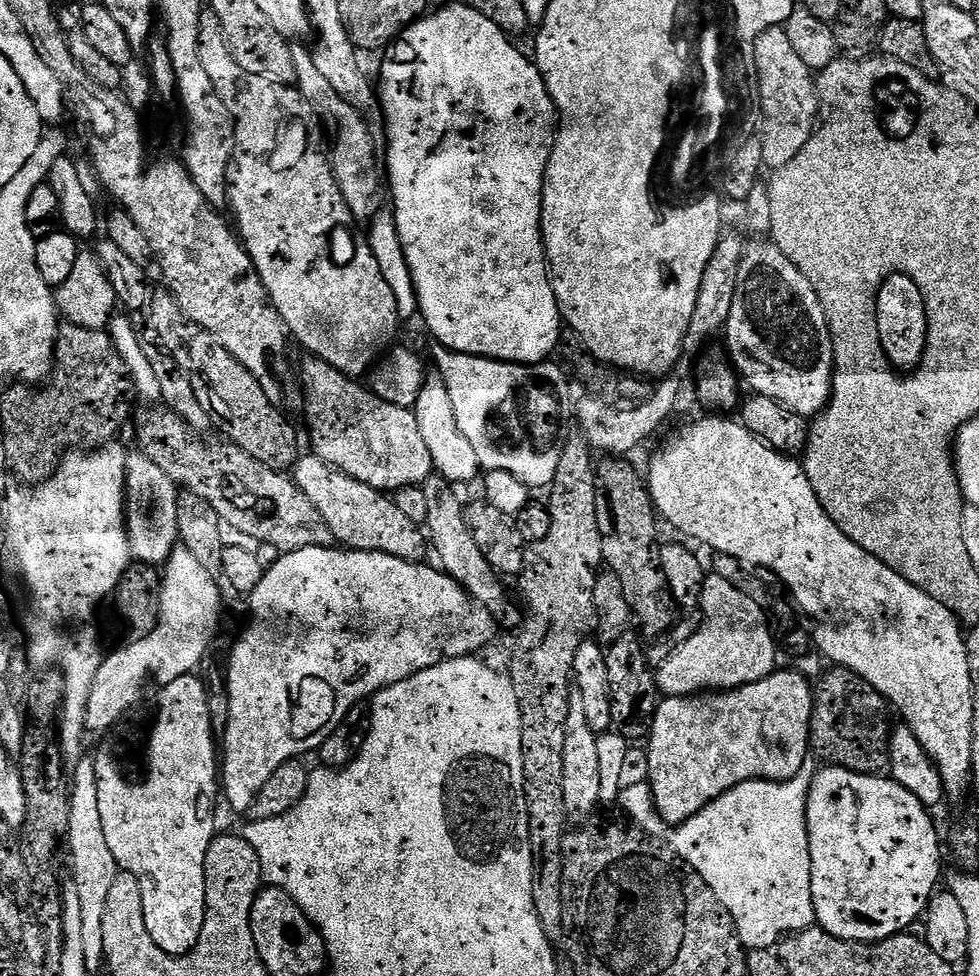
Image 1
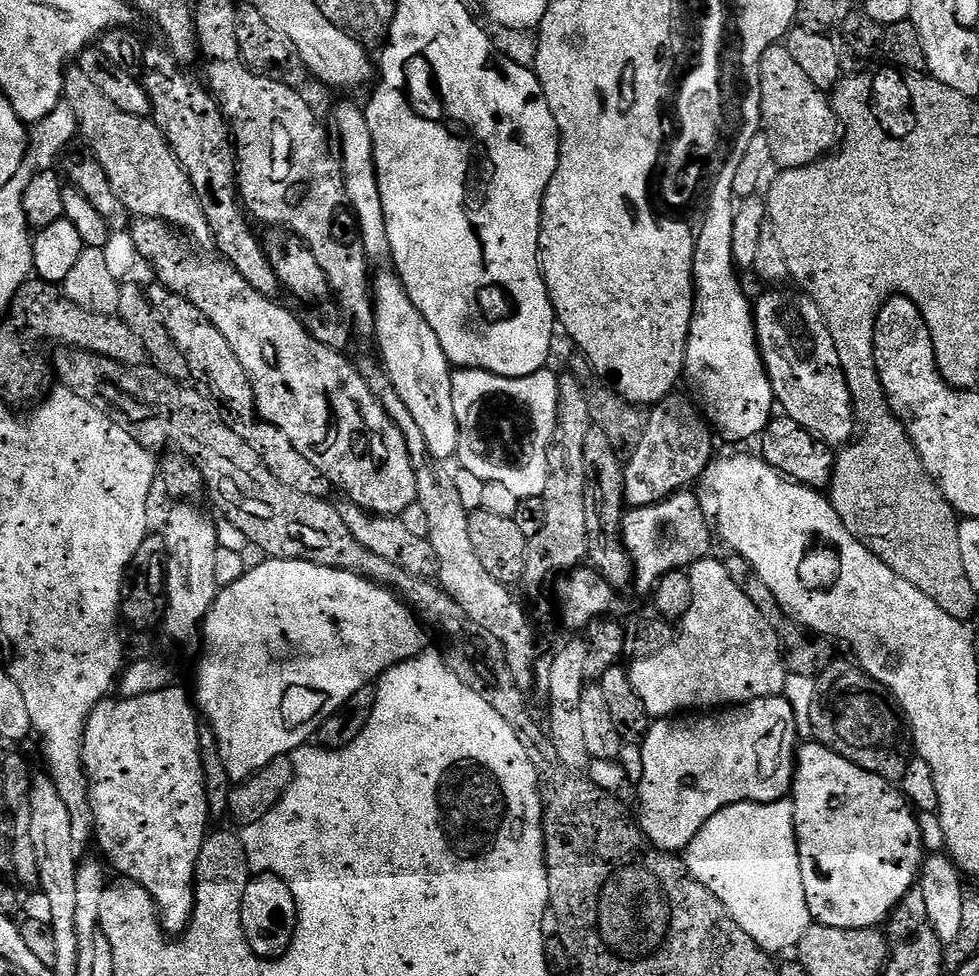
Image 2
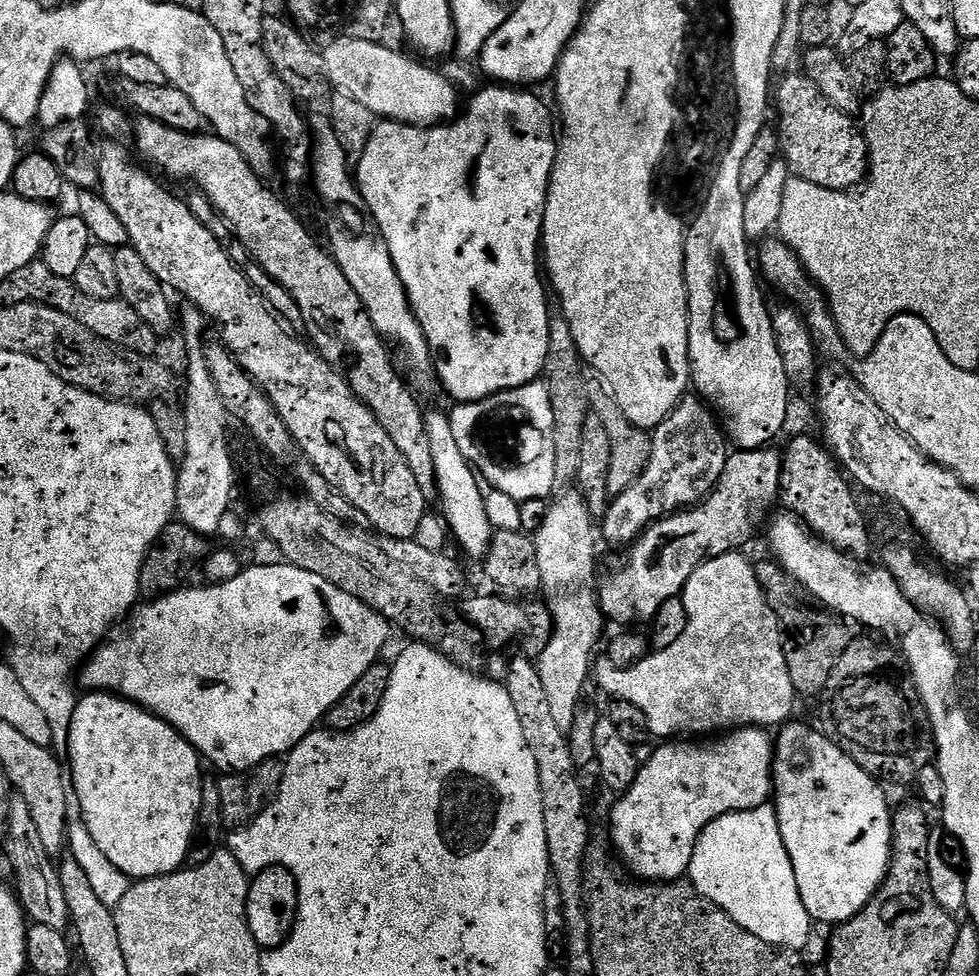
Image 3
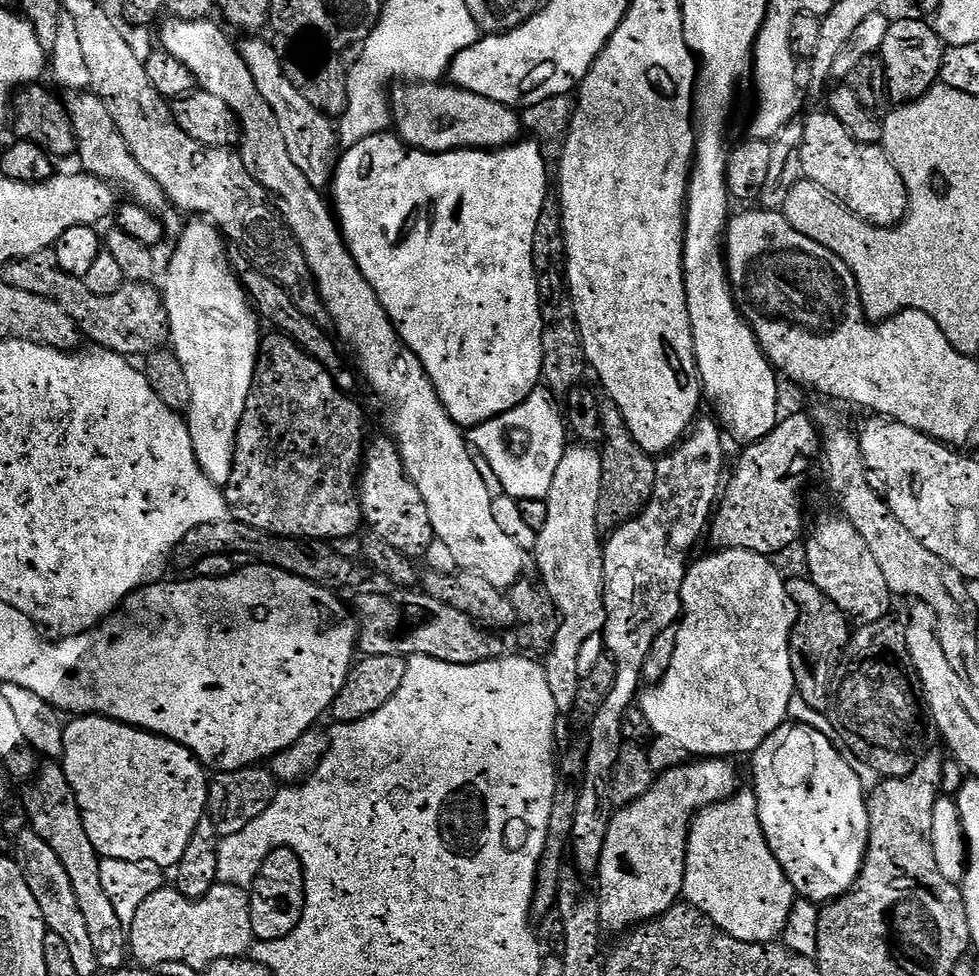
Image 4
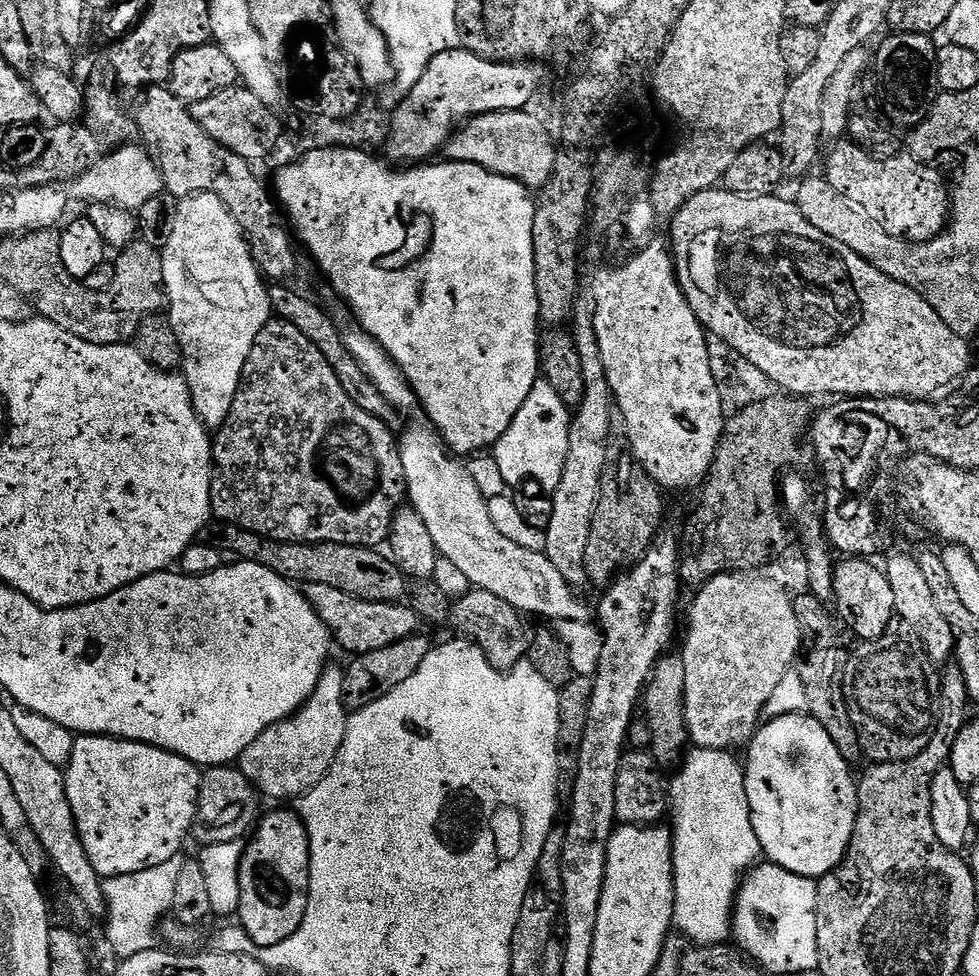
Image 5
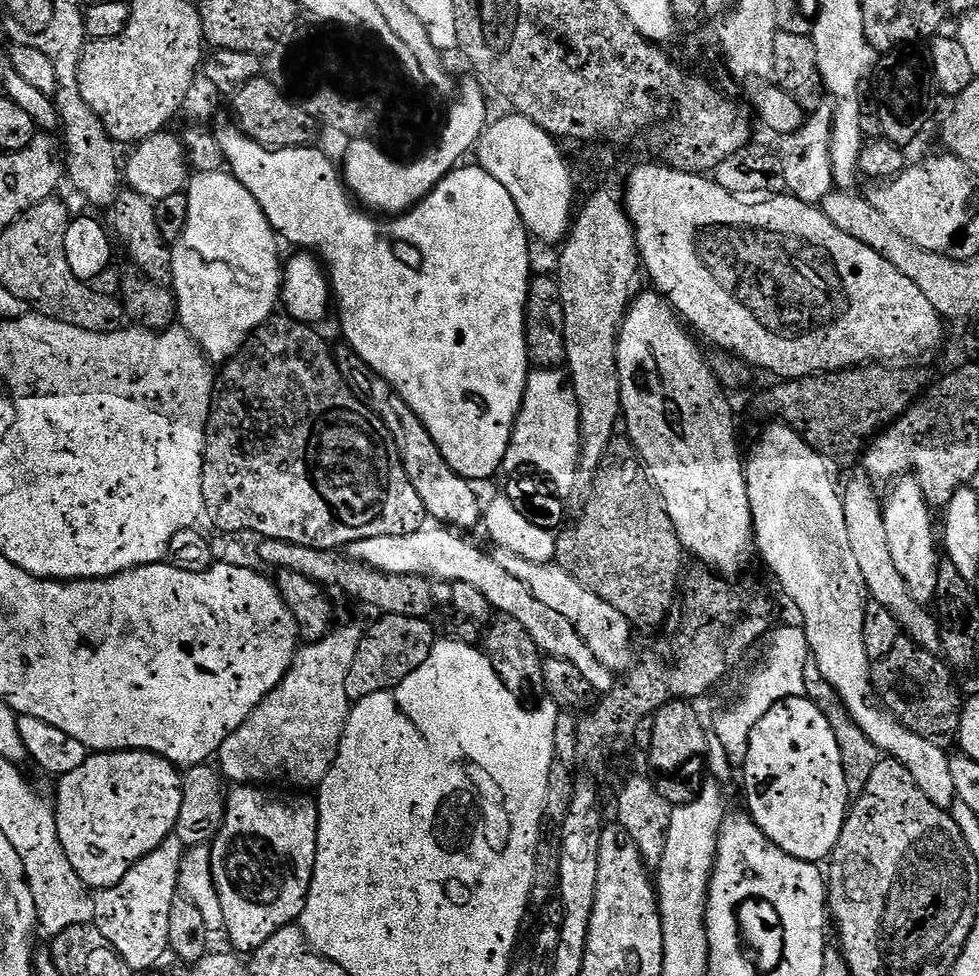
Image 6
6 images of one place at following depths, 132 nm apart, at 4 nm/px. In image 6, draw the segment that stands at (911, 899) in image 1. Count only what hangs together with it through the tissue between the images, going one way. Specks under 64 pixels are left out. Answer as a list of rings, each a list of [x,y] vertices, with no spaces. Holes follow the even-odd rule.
[[[807,696],[786,698],[784,701],[778,702],[772,709],[766,711],[766,714],[762,715],[758,724],[754,726],[752,733],[749,734],[746,760],[742,767],[742,774],[744,774],[744,800],[748,803],[747,815],[762,830],[762,834],[766,834],[766,838],[771,844],[778,846],[786,854],[790,854],[802,862],[819,865],[821,862],[827,861],[842,834],[844,820],[848,817],[848,809],[850,807],[848,776],[844,773],[844,756],[840,752],[843,752],[842,746],[826,718],[826,714],[822,714],[819,706],[813,700],[809,700]]]

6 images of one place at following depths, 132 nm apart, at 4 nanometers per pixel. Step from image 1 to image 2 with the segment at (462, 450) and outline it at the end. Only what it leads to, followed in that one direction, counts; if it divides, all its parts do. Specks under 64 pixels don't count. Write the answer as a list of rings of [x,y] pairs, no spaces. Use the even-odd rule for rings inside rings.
[[[380,270],[372,280],[372,298],[376,310],[375,340],[380,346],[379,359],[387,372],[398,398],[406,402],[406,408],[414,417],[414,422],[426,437],[429,457],[433,461],[448,460],[460,450],[460,427],[454,418],[454,394],[452,393],[453,365],[448,363],[438,342],[438,334],[430,330],[430,322],[422,318],[418,306],[410,302],[404,284],[399,276],[388,270]]]

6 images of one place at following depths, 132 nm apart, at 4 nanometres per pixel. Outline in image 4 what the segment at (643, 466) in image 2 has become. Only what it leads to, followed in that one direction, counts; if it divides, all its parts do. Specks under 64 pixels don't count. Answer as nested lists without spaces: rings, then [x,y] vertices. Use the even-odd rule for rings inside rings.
[[[709,418],[697,419],[694,427],[691,429],[690,435],[681,440],[671,452],[665,452],[656,460],[656,481],[654,482],[654,490],[652,491],[651,498],[646,501],[644,509],[637,514],[632,520],[626,521],[620,527],[615,528],[612,533],[603,541],[602,547],[604,550],[604,609],[606,610],[606,622],[604,623],[604,631],[602,633],[604,638],[604,646],[607,655],[612,657],[616,663],[616,677],[614,678],[614,686],[610,686],[610,694],[606,694],[606,702],[602,702],[598,706],[598,710],[590,717],[592,724],[588,728],[588,736],[586,735],[586,743],[588,746],[588,753],[586,754],[586,778],[582,782],[582,794],[578,794],[578,810],[574,813],[574,830],[572,831],[572,839],[570,841],[570,856],[576,859],[574,865],[575,871],[580,874],[584,872],[595,873],[600,866],[600,859],[602,858],[602,846],[606,838],[606,830],[612,821],[612,813],[614,805],[612,803],[612,771],[618,762],[618,754],[620,747],[625,744],[625,738],[622,734],[622,718],[624,712],[633,707],[637,703],[638,693],[642,688],[642,673],[644,671],[644,663],[646,662],[646,654],[650,651],[651,644],[654,643],[654,638],[658,638],[658,634],[662,634],[662,630],[673,627],[681,619],[682,616],[682,582],[686,578],[690,567],[690,559],[688,555],[692,552],[692,547],[696,544],[696,539],[700,535],[705,535],[706,529],[709,527],[710,521],[714,515],[714,509],[718,504],[718,497],[722,492],[722,478],[720,475],[724,472],[724,444],[720,441],[722,437],[722,429],[715,419]]]

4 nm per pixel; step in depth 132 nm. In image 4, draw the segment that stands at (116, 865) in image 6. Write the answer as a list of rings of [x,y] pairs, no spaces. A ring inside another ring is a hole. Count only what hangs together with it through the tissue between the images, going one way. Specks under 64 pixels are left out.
[[[76,716],[69,719],[64,725],[62,767],[66,774],[66,782],[70,782],[70,790],[74,790],[74,794],[76,795],[78,810],[82,814],[82,826],[86,826],[86,835],[90,838],[90,842],[94,842],[94,850],[100,857],[155,866],[160,870],[167,870],[166,868],[172,870],[176,868],[179,860],[186,851],[186,846],[190,843],[190,838],[194,834],[195,827],[198,826],[199,820],[205,816],[208,806],[210,776],[193,752],[186,750],[186,746],[182,746],[178,742],[167,740],[164,736],[156,736],[152,732],[144,732],[140,728],[123,724],[117,720],[111,720],[105,716]]]

